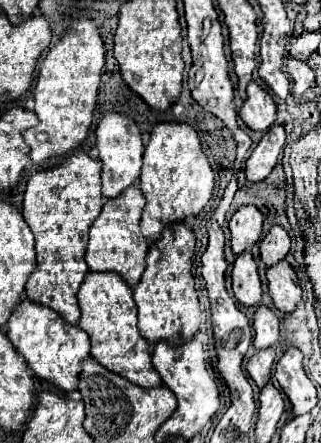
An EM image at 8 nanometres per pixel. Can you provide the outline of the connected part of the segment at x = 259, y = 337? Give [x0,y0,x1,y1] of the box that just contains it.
[252,307,278,349]

